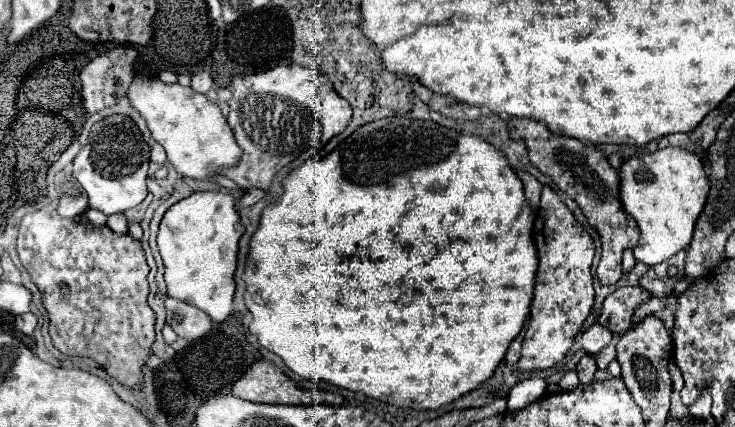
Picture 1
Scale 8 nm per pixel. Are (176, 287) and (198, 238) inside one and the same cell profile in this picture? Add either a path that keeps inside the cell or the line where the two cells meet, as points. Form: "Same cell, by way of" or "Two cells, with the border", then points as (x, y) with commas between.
Same cell, by way of (181, 264)

